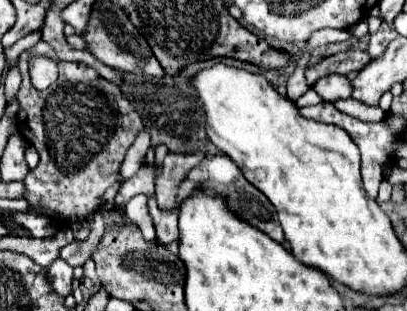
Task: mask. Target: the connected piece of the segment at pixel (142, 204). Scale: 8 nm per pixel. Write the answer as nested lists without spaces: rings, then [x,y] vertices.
[[[135,195],[131,197],[131,201],[125,205],[125,215],[133,221],[133,225],[137,229],[141,229],[143,237],[147,241],[155,241],[155,227],[151,217],[147,215],[147,197],[145,195]]]

